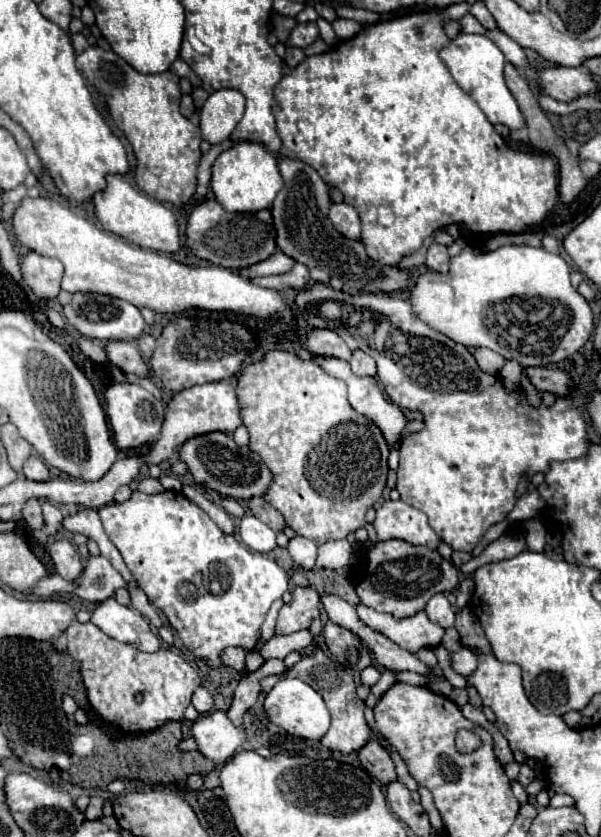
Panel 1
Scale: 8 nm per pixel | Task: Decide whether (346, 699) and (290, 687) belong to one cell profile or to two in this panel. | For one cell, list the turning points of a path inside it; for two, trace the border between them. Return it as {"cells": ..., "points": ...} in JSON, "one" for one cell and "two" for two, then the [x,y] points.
{"cells":"two","points":[[262,694],[271,690],[279,680],[284,680],[285,678],[303,680],[313,690],[318,691],[325,701],[330,714],[330,726],[325,735]]}

